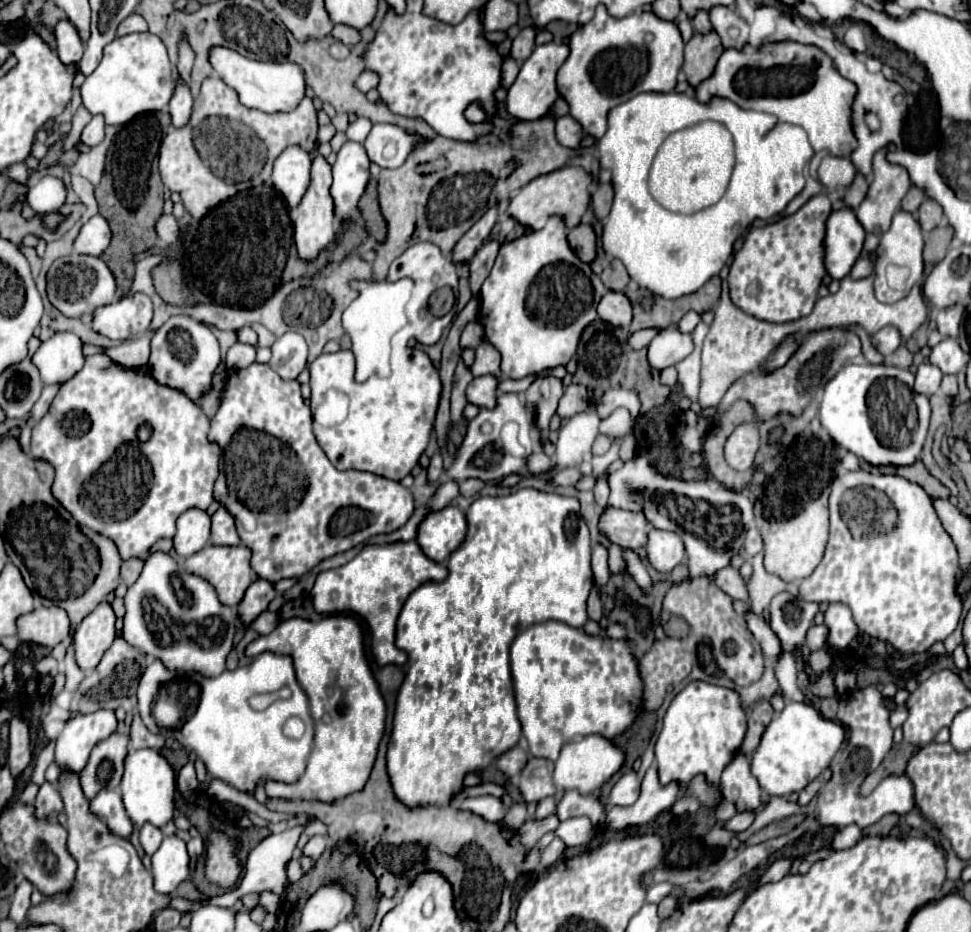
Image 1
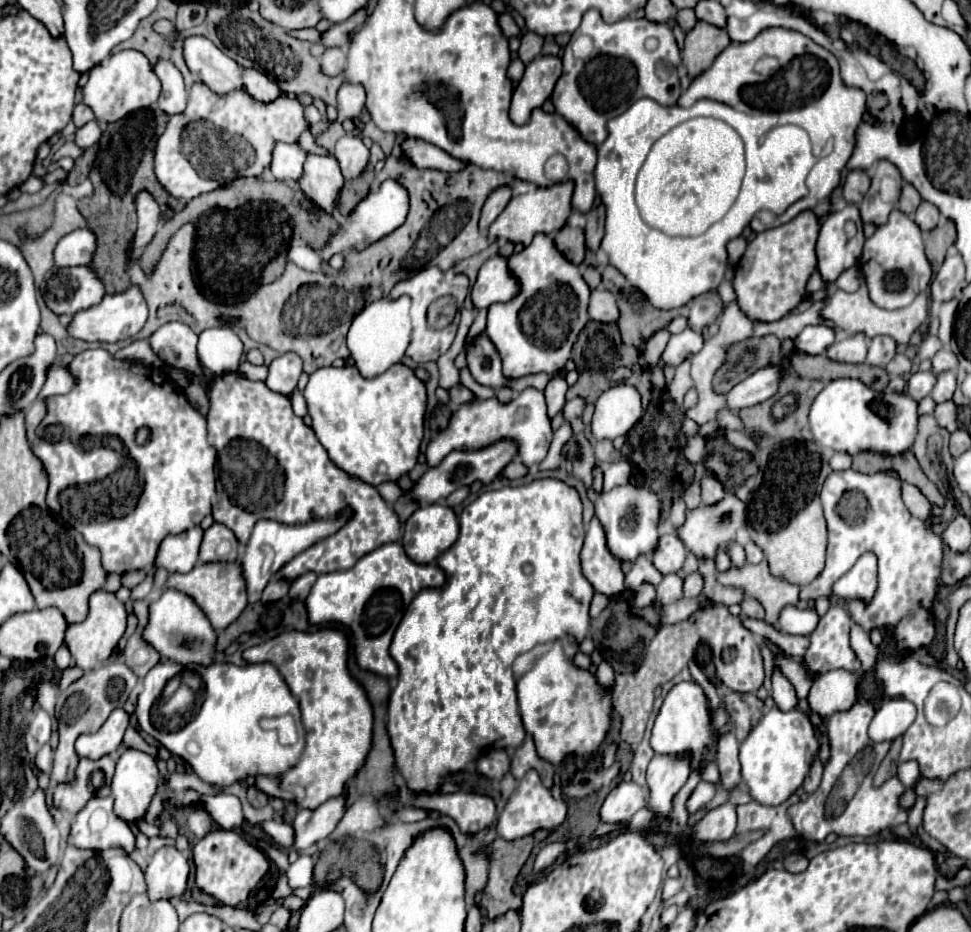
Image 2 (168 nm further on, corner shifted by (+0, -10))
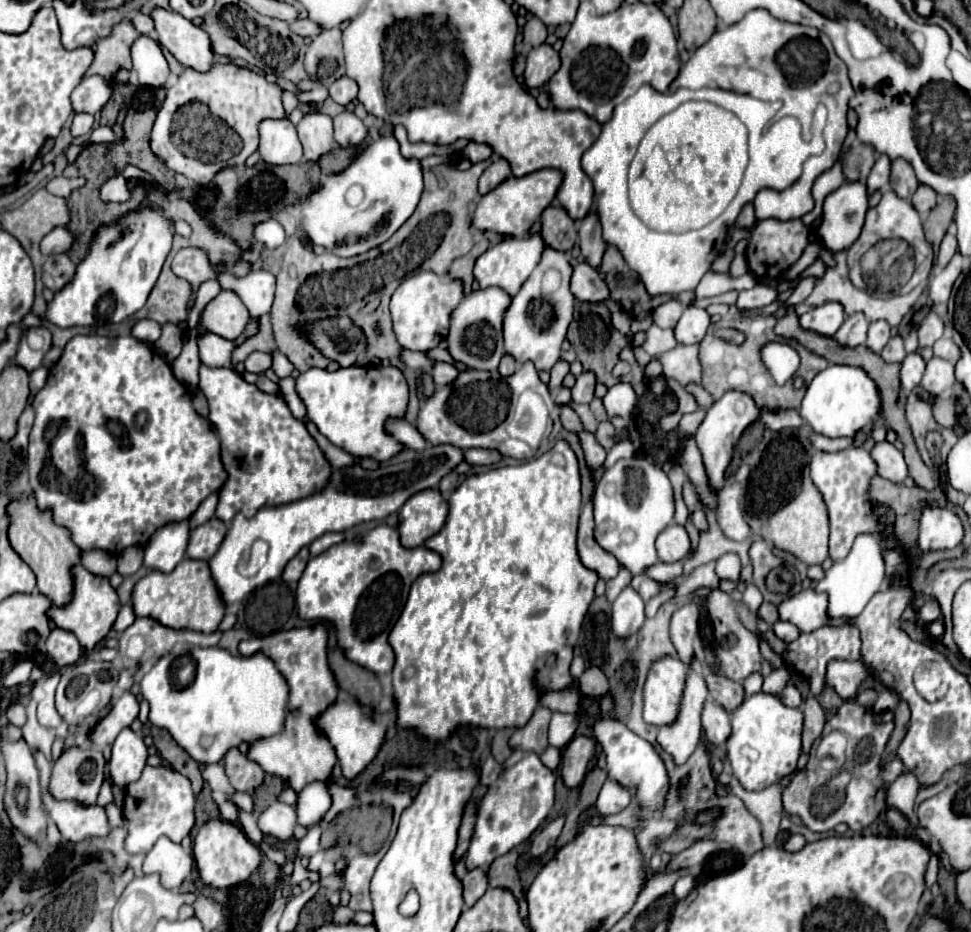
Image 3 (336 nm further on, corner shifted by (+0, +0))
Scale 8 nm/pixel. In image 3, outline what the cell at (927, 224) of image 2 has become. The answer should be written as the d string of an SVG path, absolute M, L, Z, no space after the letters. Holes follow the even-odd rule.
M923 184L917 188L917 192L915 192L913 198L911 198L911 204L915 206L915 210L917 210L919 214L923 214L923 216L935 206L935 202L937 202L935 190L933 190L933 188L927 188L927 186L923 186Z

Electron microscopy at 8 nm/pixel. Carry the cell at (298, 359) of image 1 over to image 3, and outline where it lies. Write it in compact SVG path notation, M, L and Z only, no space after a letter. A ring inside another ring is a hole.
M275 352L275 354L273 354L273 370L275 370L275 374L277 374L279 378L285 378L285 376L291 376L291 374L293 374L295 366L291 364L291 360L289 360L285 354Z

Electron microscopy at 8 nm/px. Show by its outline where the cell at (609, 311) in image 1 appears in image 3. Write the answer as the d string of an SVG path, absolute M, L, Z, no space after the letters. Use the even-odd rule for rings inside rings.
M581 262L573 270L571 292L581 302L605 302L609 298L609 288L595 268Z

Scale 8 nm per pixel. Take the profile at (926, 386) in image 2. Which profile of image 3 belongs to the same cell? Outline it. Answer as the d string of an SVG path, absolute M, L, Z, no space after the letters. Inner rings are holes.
M915 352L915 354L907 354L907 358L903 360L901 366L901 386L911 392L915 386L921 384L925 372L925 360Z

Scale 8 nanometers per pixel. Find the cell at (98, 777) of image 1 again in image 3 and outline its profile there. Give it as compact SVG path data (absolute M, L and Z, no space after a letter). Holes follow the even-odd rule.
M73 746L61 754L51 774L51 794L57 800L95 804L105 780L105 758L99 748Z

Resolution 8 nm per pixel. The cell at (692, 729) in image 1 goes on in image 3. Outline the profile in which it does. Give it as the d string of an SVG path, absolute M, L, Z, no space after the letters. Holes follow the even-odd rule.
M663 658L653 664L645 682L643 718L653 726L671 726L679 716L687 668L679 658Z

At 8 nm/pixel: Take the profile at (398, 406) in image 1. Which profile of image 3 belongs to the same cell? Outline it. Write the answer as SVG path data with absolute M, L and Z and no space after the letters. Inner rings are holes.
M349 366L329 372L325 368L309 368L297 380L299 398L307 406L309 420L327 440L355 458L373 458L385 462L405 450L395 436L385 430L389 418L405 418L409 404L409 386L395 366Z

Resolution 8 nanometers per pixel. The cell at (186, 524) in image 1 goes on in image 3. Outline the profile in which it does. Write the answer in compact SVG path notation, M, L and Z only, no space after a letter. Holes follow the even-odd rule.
M173 522L155 536L145 546L145 560L143 564L151 570L161 570L161 572L171 572L187 554L187 544L189 544L189 522Z

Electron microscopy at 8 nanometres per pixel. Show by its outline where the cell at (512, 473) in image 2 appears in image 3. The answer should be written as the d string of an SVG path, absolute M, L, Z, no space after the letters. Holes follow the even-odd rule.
M465 450L465 460L471 464L483 464L483 466L493 466L501 460L503 456L497 450Z

